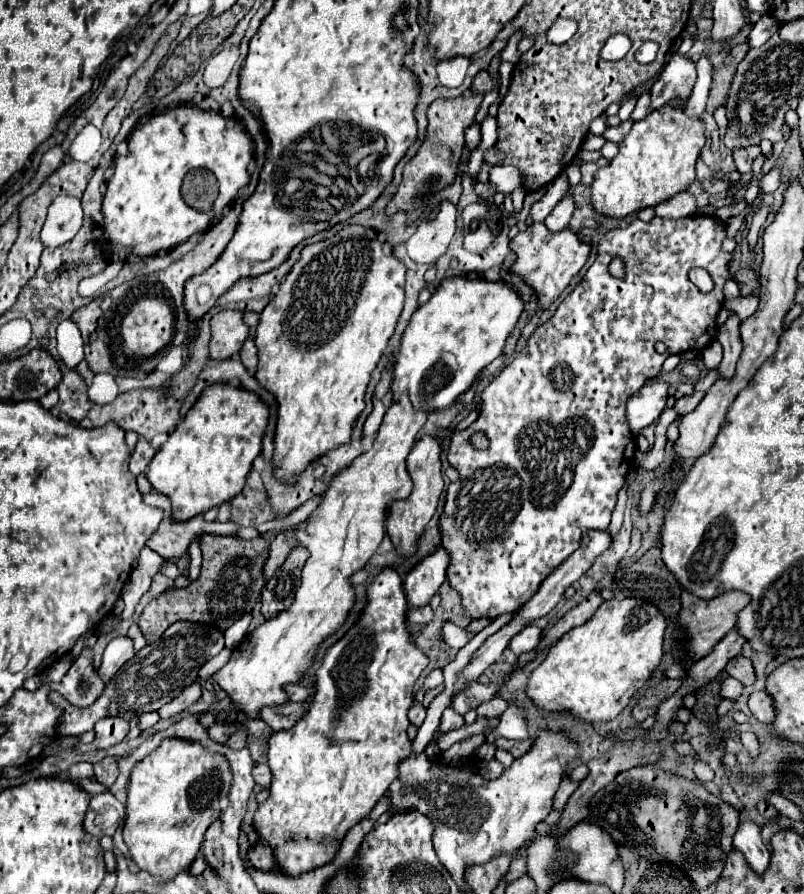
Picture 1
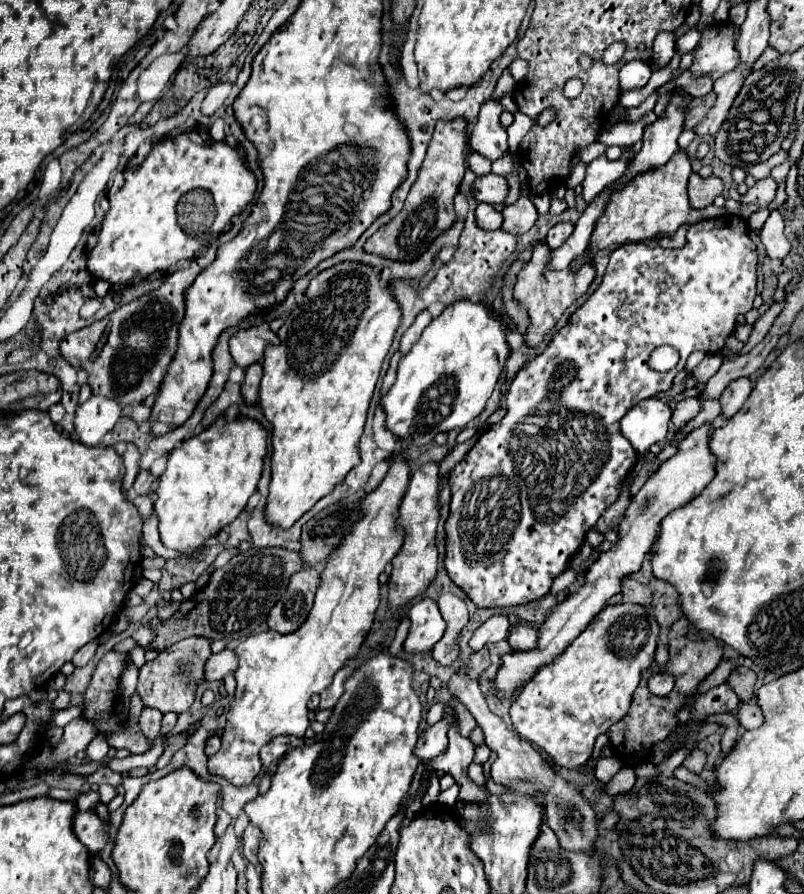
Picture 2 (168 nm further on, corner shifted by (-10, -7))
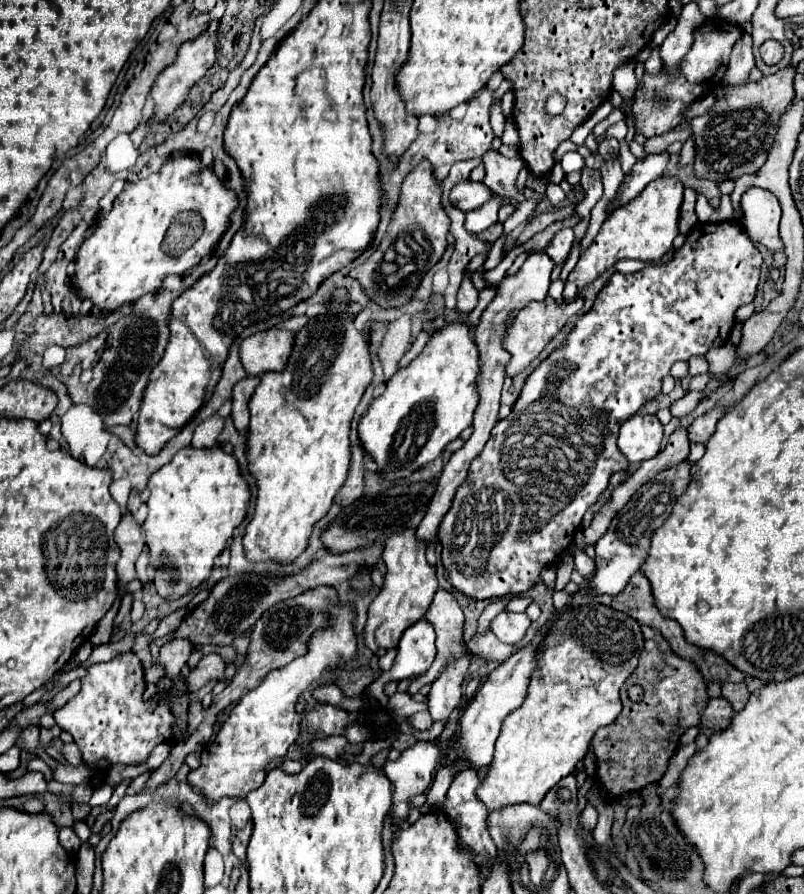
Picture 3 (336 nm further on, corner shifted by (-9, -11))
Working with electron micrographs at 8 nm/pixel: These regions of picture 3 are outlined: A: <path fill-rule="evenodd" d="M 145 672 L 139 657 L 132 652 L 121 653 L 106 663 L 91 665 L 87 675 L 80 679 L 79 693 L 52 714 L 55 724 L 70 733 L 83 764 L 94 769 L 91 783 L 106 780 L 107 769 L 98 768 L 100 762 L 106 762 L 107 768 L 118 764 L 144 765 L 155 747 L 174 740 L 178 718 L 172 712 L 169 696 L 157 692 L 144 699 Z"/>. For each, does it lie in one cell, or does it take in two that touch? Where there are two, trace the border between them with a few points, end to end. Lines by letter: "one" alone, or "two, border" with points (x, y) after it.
A: one

